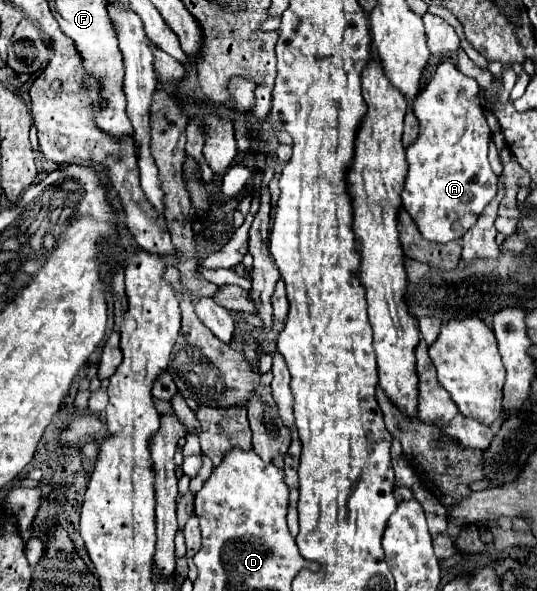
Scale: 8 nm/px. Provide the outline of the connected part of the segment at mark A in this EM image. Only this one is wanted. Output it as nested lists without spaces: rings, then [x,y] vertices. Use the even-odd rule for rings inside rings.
[[[444,62],[438,66],[432,82],[418,94],[412,102],[412,112],[420,122],[420,132],[416,140],[406,150],[408,174],[402,190],[402,208],[412,216],[418,226],[422,238],[436,244],[446,244],[452,240],[460,240],[462,234],[474,226],[478,214],[484,206],[496,196],[496,174],[488,162],[488,138],[490,128],[486,124],[484,112],[480,108],[478,84],[474,78],[464,76],[452,62]]]

